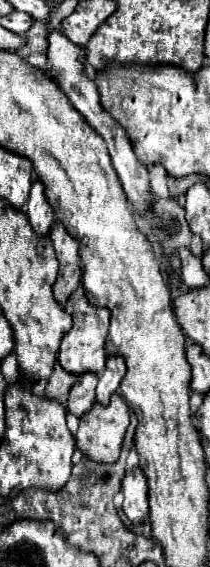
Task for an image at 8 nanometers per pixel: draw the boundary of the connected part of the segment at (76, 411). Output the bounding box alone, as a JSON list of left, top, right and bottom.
[68,377,96,417]

